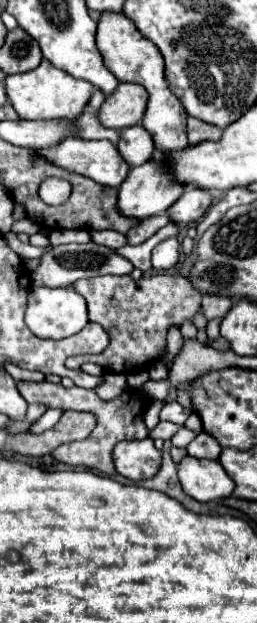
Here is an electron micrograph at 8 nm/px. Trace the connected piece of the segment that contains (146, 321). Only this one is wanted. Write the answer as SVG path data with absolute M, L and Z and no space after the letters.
M158 273L144 275L134 281L130 275L104 275L72 285L88 303L90 321L102 325L110 335L110 345L98 355L80 355L70 357L70 367L80 367L82 363L96 363L104 371L128 373L134 371L138 363L150 363L166 345L166 331L170 325L182 325L184 319L192 319L200 309L200 293L188 277Z

